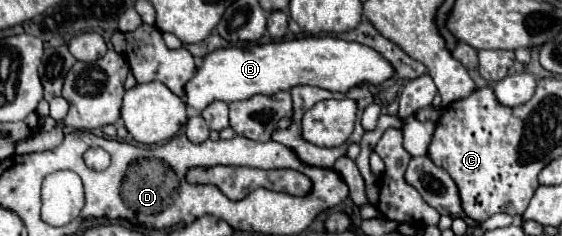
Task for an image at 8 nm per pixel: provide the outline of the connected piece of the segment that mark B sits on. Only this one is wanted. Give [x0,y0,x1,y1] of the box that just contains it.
[186,36,394,110]

